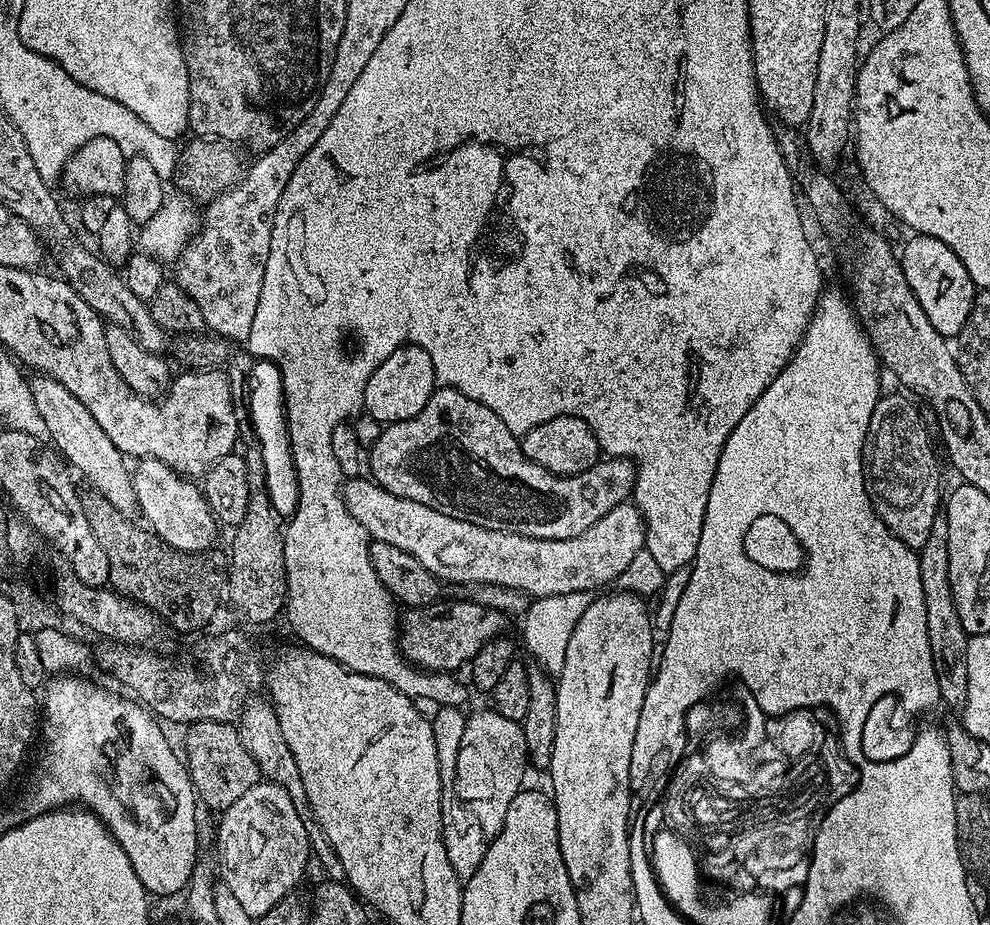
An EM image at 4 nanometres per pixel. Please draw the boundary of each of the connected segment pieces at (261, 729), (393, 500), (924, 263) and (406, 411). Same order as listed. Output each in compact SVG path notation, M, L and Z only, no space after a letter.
M260 686L257 692L244 692L236 704L236 720L234 719L234 731L240 741L246 746L256 762L259 775L266 780L273 780L278 786L282 786L287 803L294 810L298 810L298 818L306 826L308 840L312 844L312 852L320 859L322 867L328 871L327 875L332 878L344 876L344 867L332 843L326 838L322 818L318 818L318 810L314 810L314 802L310 798L310 790L306 790L306 782L302 779L302 769L294 759L290 746L286 746L286 734L280 725L280 715L274 706L274 698L266 686Z
M367 470L344 476L339 481L338 491L344 508L359 522L369 537L406 546L406 550L414 550L414 554L418 554L418 558L437 573L449 572L450 575L456 576L455 578L479 578L524 584L541 594L560 590L582 590L595 594L619 585L625 578L631 577L634 566L638 564L638 558L642 558L650 551L650 545L654 540L650 514L641 503L636 504L637 502L623 504L613 516L602 522L602 526L594 526L594 530L586 530L586 534L531 536L503 532L458 518L450 518L406 494L398 494L382 486L382 482L375 480L372 473Z
M908 238L904 245L899 245L898 259L902 266L902 275L906 278L906 286L918 298L918 306L922 306L922 314L926 314L926 322L934 326L939 336L950 338L950 322L958 322L950 318L950 312L958 312L950 306L970 306L974 285L966 274L962 262L954 258L954 254L938 238Z
M403 344L398 350L394 350L394 354L390 354L390 358L386 358L386 362L382 362L382 366L378 366L378 374L374 374L374 382L370 385L367 411L381 416L381 421L384 422L418 416L436 397L441 380L441 369L426 345Z

